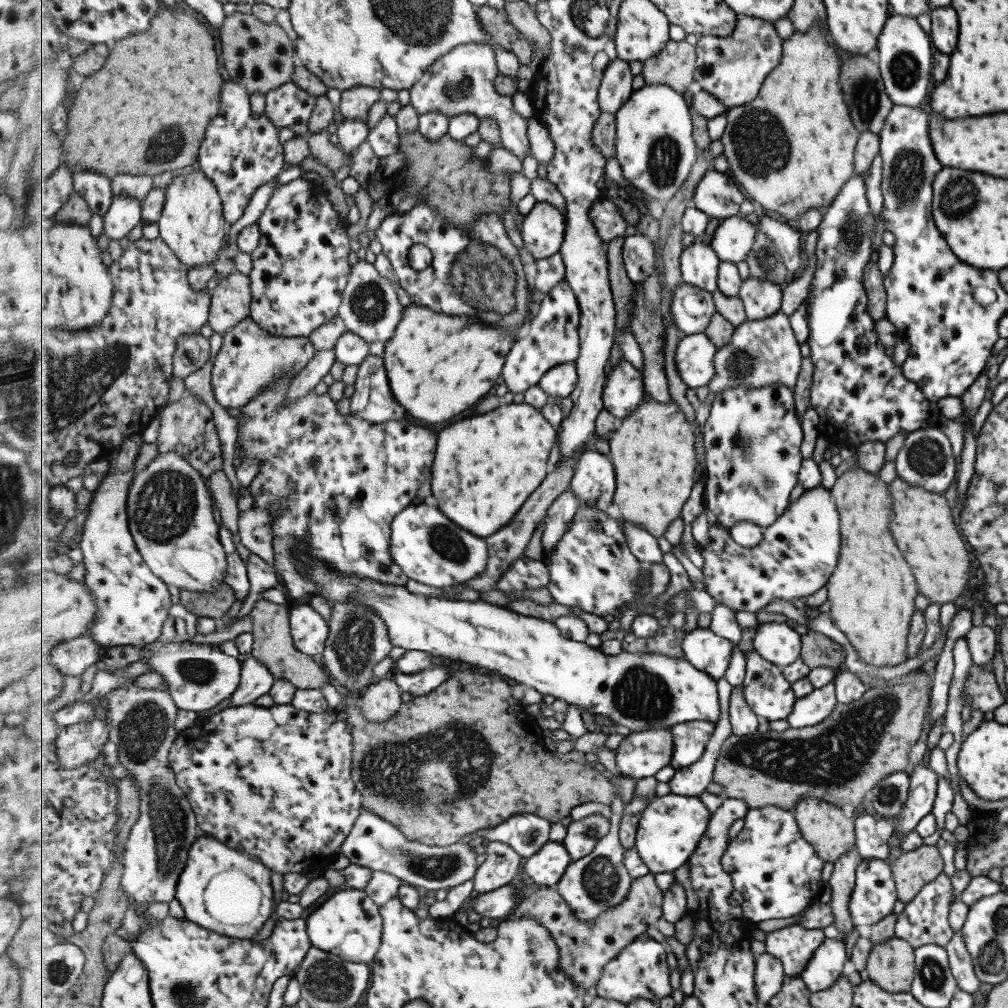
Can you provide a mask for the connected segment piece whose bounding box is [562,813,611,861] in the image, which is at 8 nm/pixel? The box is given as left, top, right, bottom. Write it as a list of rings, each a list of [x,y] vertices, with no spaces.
[[[591,813],[579,821],[568,825],[567,838],[562,842],[571,853],[573,859],[579,860],[591,854],[600,838],[609,834],[611,820],[599,813]]]

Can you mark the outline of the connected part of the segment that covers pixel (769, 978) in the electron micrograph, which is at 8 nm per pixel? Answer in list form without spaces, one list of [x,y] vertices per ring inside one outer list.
[[[763,954],[757,958],[755,982],[761,1006],[769,1005],[771,1000],[783,989],[786,972],[779,958]]]

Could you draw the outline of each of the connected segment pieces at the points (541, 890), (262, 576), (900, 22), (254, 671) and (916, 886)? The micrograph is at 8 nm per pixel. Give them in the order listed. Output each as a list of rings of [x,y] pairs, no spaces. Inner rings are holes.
[[[522,865],[517,872],[517,877],[509,882],[519,889],[521,904],[517,908],[513,908],[511,914],[507,914],[495,922],[499,924],[501,921],[519,919],[522,916],[535,917],[541,921],[546,928],[549,928],[561,950],[560,966],[584,990],[596,987],[606,965],[615,959],[625,947],[633,944],[640,935],[646,934],[649,926],[655,926],[657,920],[664,916],[664,892],[659,886],[654,872],[634,878],[630,894],[627,895],[626,900],[623,900],[623,903],[603,912],[595,925],[585,925],[581,923],[579,916],[575,916],[574,910],[567,904],[567,900],[561,896],[556,887],[534,884],[526,876],[524,869],[524,865]]]
[[[251,553],[248,556],[247,568],[249,575],[249,594],[247,595],[247,598],[244,599],[243,604],[241,604],[236,615],[230,620],[230,623],[228,625],[222,624],[222,626],[230,626],[244,615],[248,615],[255,603],[259,602],[259,600],[264,600],[265,590],[279,585],[279,583],[277,583],[277,574],[275,574],[275,572],[277,572],[276,568],[271,566],[271,564],[263,559],[263,557]]]
[[[889,14],[881,33],[877,36],[875,48],[878,52],[877,69],[883,81],[884,91],[892,105],[919,107],[929,90],[927,86],[931,78],[934,48],[915,17]]]
[[[248,656],[242,662],[242,679],[237,691],[232,695],[234,706],[251,704],[265,696],[273,688],[275,675],[260,660],[253,656]]]
[[[922,844],[915,850],[901,852],[890,864],[897,900],[909,902],[941,870],[943,863],[935,845]]]

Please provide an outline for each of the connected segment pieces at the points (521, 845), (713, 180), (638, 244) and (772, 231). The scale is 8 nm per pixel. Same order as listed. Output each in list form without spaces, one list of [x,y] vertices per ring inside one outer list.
[[[525,812],[511,816],[509,820],[505,820],[505,822],[499,824],[499,826],[477,830],[473,835],[482,836],[487,839],[488,842],[499,841],[509,844],[509,846],[512,846],[523,858],[528,859],[531,858],[531,856],[535,856],[535,854],[541,850],[541,847],[550,841],[551,828],[551,821],[537,816],[537,814]]]
[[[713,166],[698,184],[693,205],[711,218],[723,221],[739,213],[745,194],[730,172],[719,172]]]
[[[630,235],[624,245],[624,261],[631,280],[644,283],[655,271],[655,248],[645,235]]]
[[[765,215],[757,226],[773,242],[781,260],[787,265],[791,274],[801,271],[801,231],[790,222],[779,222],[773,217]]]

